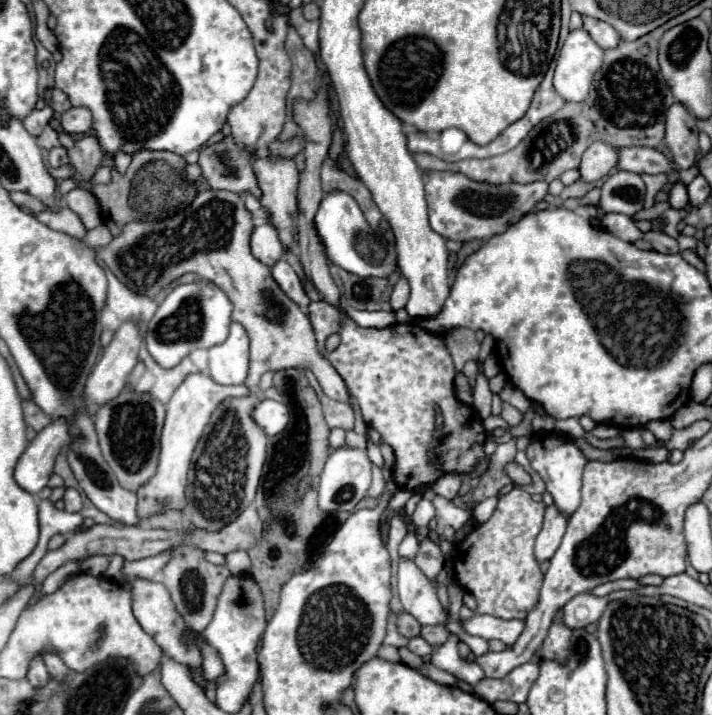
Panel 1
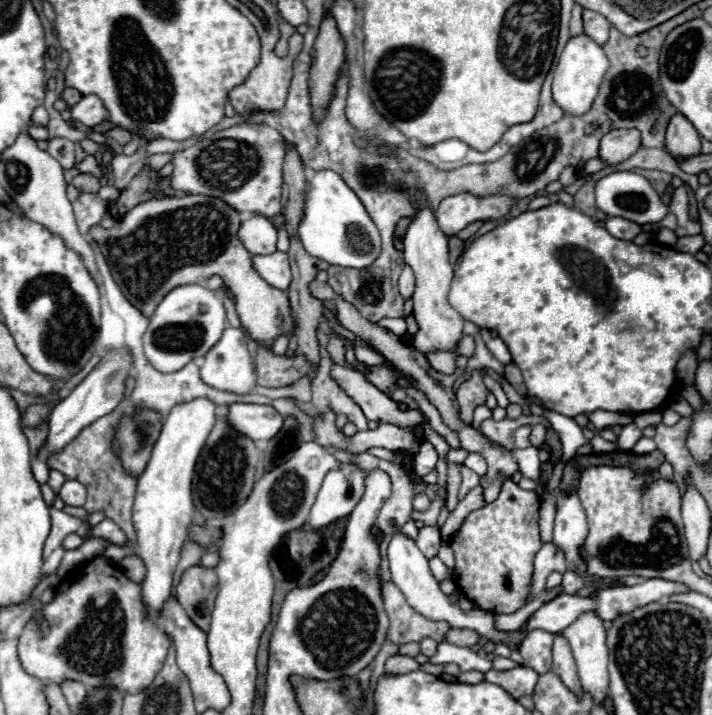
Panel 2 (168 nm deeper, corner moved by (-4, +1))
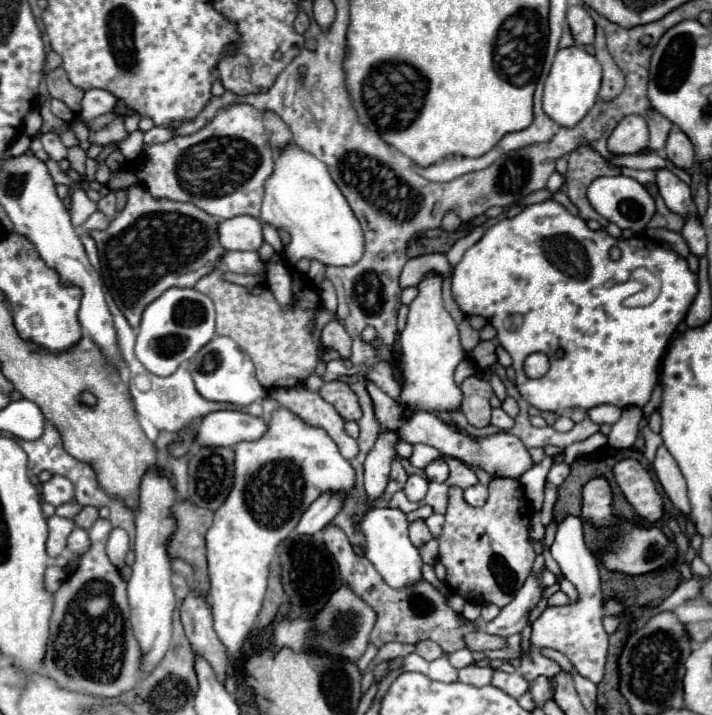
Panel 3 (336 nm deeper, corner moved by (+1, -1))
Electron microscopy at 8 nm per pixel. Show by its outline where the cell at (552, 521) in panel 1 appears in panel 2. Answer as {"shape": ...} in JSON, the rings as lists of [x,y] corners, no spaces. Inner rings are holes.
{"shape":[[[554,542],[542,544],[542,548],[540,548],[540,552],[536,554],[536,560],[534,560],[532,596],[530,596],[530,598],[536,598],[536,596],[544,590],[546,576],[548,576],[550,572],[560,572],[560,574],[564,574],[566,570],[568,570],[568,564],[566,564],[564,552],[562,552]]]}

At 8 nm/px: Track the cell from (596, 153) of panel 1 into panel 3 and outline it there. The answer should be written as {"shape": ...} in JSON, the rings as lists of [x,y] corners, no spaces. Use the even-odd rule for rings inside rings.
{"shape":[[[625,116],[613,130],[607,146],[613,154],[637,154],[649,144],[649,128],[643,116]]]}

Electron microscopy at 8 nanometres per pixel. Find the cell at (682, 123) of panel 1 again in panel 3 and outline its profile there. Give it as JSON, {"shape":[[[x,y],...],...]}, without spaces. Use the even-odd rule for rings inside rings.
{"shape":[[[671,130],[669,138],[667,138],[665,154],[667,154],[667,158],[669,158],[677,168],[689,170],[689,168],[693,168],[693,164],[695,164],[693,144],[691,144],[691,140],[689,140],[681,130]]]}

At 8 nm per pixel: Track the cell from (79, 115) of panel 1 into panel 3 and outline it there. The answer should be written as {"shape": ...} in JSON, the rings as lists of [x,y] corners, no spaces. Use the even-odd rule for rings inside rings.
{"shape":[[[89,90],[85,92],[83,96],[83,102],[81,102],[81,112],[79,112],[79,118],[89,122],[101,114],[107,114],[107,112],[113,112],[117,100],[115,100],[115,94],[107,92],[107,90]]]}

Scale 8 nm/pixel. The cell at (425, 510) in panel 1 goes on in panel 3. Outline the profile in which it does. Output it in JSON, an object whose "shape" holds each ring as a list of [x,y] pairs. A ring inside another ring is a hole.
{"shape":[[[411,474],[411,476],[407,478],[407,482],[405,482],[403,492],[407,494],[407,498],[409,498],[411,502],[423,500],[425,494],[427,494],[427,478],[417,476],[417,474]]]}

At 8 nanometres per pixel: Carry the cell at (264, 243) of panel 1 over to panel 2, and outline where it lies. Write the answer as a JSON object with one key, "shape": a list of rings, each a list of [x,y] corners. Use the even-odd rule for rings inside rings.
{"shape":[[[260,214],[244,220],[238,236],[250,254],[276,252],[276,228],[268,218]]]}

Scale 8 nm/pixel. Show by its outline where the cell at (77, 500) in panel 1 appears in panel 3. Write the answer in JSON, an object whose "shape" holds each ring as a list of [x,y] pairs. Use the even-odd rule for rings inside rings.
{"shape":[[[53,476],[49,482],[43,484],[43,500],[53,506],[61,506],[73,498],[75,498],[75,488],[71,480],[67,480],[65,476]]]}

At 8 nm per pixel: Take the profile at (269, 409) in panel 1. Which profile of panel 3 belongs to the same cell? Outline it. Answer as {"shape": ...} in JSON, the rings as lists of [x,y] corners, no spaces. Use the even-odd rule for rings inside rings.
{"shape":[[[221,410],[207,414],[197,430],[195,442],[199,446],[235,446],[243,440],[259,440],[267,430],[263,418],[255,418],[235,410]]]}

